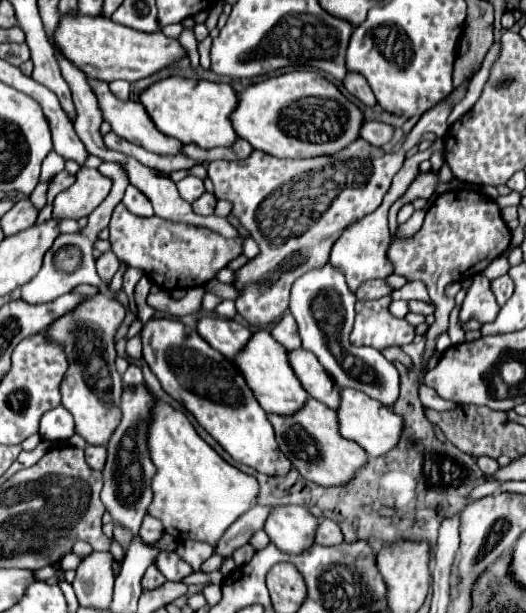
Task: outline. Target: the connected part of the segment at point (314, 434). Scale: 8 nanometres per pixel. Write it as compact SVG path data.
M307 399L307 405L303 405L299 413L293 413L293 417L277 417L271 413L267 417L275 429L279 449L307 481L321 487L343 485L351 481L353 475L365 465L367 453L355 441L339 437L335 411L315 399Z

